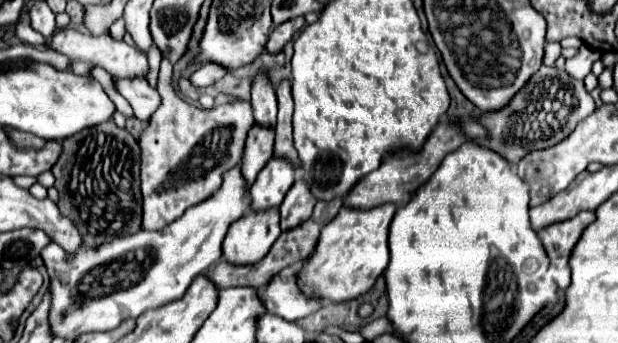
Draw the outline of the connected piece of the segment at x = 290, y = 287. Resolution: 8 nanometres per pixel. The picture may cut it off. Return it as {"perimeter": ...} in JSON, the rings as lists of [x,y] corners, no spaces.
{"perimeter":[[[288,267],[272,277],[268,287],[260,289],[260,297],[264,299],[266,311],[278,315],[286,321],[298,321],[316,313],[322,307],[322,299],[312,299],[312,295],[302,295],[296,283],[298,269]]]}

